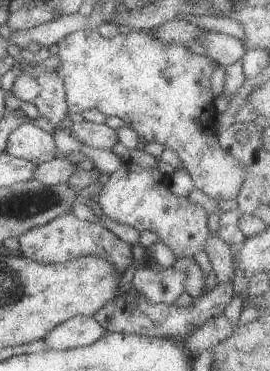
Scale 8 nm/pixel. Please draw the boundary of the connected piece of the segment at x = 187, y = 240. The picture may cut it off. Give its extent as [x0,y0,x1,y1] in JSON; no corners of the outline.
[97,161,212,258]

